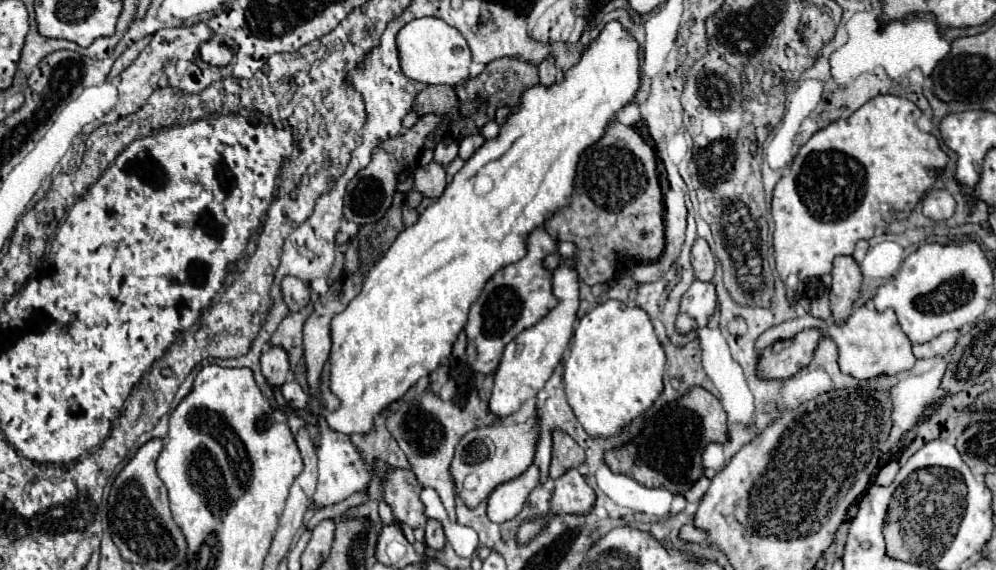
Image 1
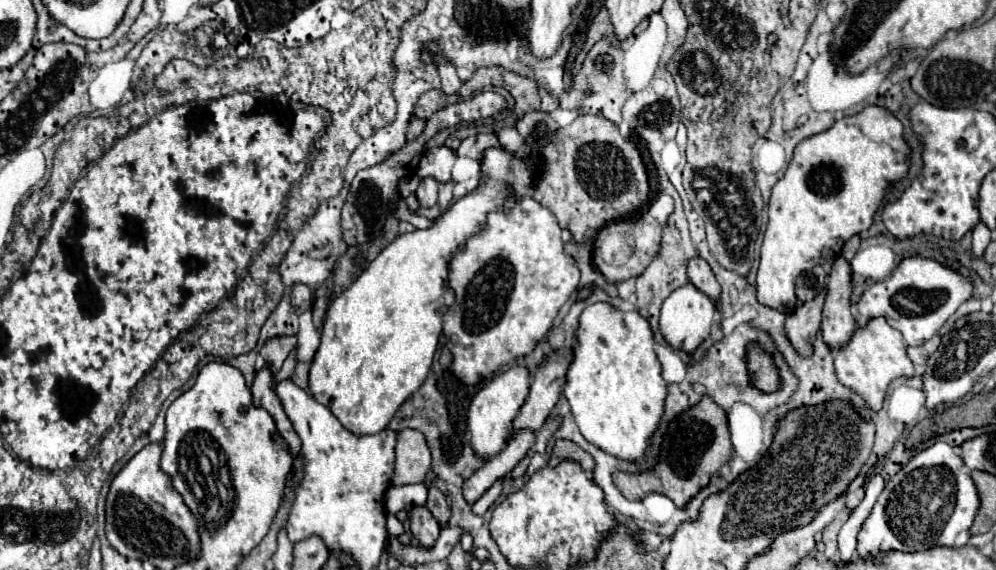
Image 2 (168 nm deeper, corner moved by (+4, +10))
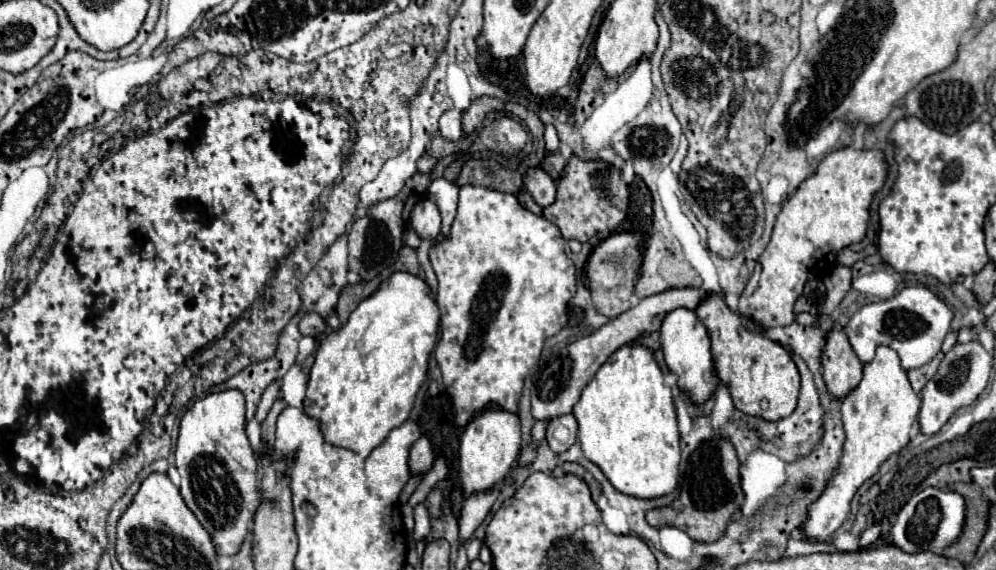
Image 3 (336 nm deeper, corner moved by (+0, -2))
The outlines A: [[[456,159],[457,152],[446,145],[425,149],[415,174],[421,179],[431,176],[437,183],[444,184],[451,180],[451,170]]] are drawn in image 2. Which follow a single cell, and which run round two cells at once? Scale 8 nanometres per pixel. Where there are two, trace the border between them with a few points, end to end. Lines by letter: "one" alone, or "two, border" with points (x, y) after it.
A: one

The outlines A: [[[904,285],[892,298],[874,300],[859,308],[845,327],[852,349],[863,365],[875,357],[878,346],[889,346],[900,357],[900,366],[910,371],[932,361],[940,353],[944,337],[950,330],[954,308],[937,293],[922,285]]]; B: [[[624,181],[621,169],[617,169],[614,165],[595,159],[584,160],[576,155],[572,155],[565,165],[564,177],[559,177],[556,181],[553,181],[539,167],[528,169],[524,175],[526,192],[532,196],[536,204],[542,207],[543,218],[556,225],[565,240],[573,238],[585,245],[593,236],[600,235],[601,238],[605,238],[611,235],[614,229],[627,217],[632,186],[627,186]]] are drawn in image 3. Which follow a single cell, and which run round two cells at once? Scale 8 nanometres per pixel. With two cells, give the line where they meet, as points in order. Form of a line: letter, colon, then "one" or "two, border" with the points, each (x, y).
A: one
B: two, border (554, 181), (555, 199), (543, 209)

